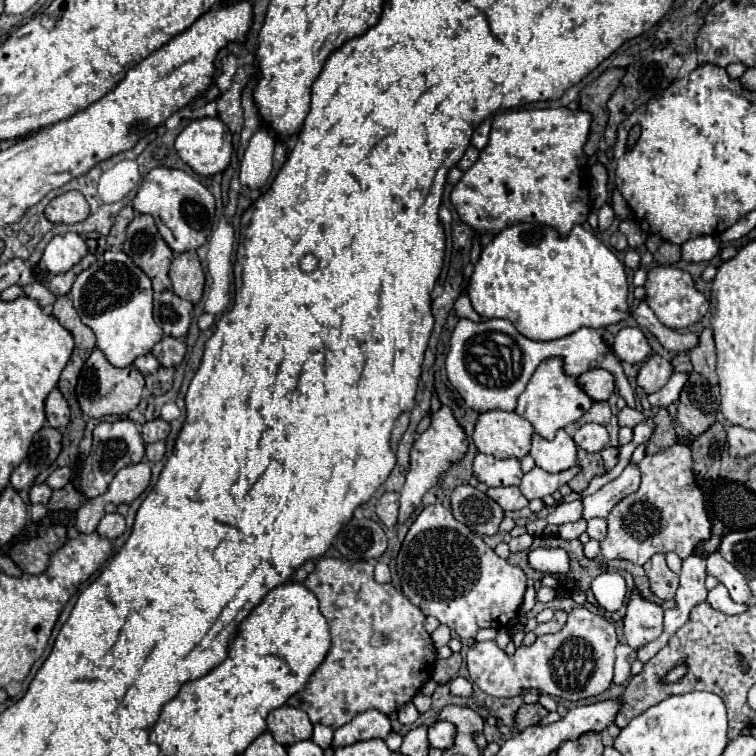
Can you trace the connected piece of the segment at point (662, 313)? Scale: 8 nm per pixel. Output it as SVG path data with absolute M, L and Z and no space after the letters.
M655 266L655 268L651 268L649 274L647 274L645 288L647 288L645 302L655 312L659 322L665 324L671 330L681 330L681 328L687 328L691 324L699 322L709 310L709 300L695 288L689 272L685 272L681 268L675 268L675 266Z

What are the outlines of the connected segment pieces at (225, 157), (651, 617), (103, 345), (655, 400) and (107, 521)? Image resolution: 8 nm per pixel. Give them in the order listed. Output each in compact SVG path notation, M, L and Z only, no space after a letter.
M219 118L189 122L189 126L185 126L185 130L177 136L175 150L199 176L223 172L233 154L233 146L227 142L227 126Z
M633 592L623 622L623 636L627 644L633 650L639 650L641 646L659 638L663 630L663 608L643 600L637 592Z
M107 250L101 254L95 264L77 276L69 298L81 322L95 332L97 348L117 368L131 366L135 358L149 354L163 338L163 330L153 320L151 280L129 256L125 256L125 252Z
M675 372L675 374L669 378L669 382L667 382L659 392L655 392L655 394L649 396L651 406L657 406L657 408L659 408L659 406L669 406L669 404L673 404L673 402L679 398L679 394L681 394L687 378L689 378L687 372Z
M105 514L97 526L97 534L107 540L115 540L125 532L125 518L121 514Z

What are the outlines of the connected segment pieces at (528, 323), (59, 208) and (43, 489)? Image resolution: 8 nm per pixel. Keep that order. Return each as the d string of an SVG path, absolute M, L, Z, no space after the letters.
M517 224L517 226L511 226L511 228L505 228L501 234L497 234L481 252L481 258L479 262L475 264L475 270L473 270L473 276L469 280L469 298L471 298L471 304L475 308L475 312L483 318L505 318L509 322L515 324L515 328L531 338L531 340L557 340L557 338L563 338L563 336L569 336L573 332L577 332L579 328L587 326L587 328L607 328L609 324L617 324L621 320L627 318L627 278L625 278L625 268L623 264L619 262L619 258L593 234L589 232L587 228L583 226L573 226L573 230L569 232L567 238L559 238L559 234L555 232L555 228L551 226L541 226L541 224Z
M71 190L51 200L45 208L45 216L57 224L77 224L89 216L89 204L81 192Z
M35 484L29 492L31 504L47 504L51 498L51 488L47 484Z

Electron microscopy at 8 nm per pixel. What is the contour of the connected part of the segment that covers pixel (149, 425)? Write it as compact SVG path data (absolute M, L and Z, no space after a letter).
M161 418L151 420L151 422L145 422L143 428L141 428L141 436L143 436L145 444L165 440L167 434L169 434L169 424L165 420L161 420Z

